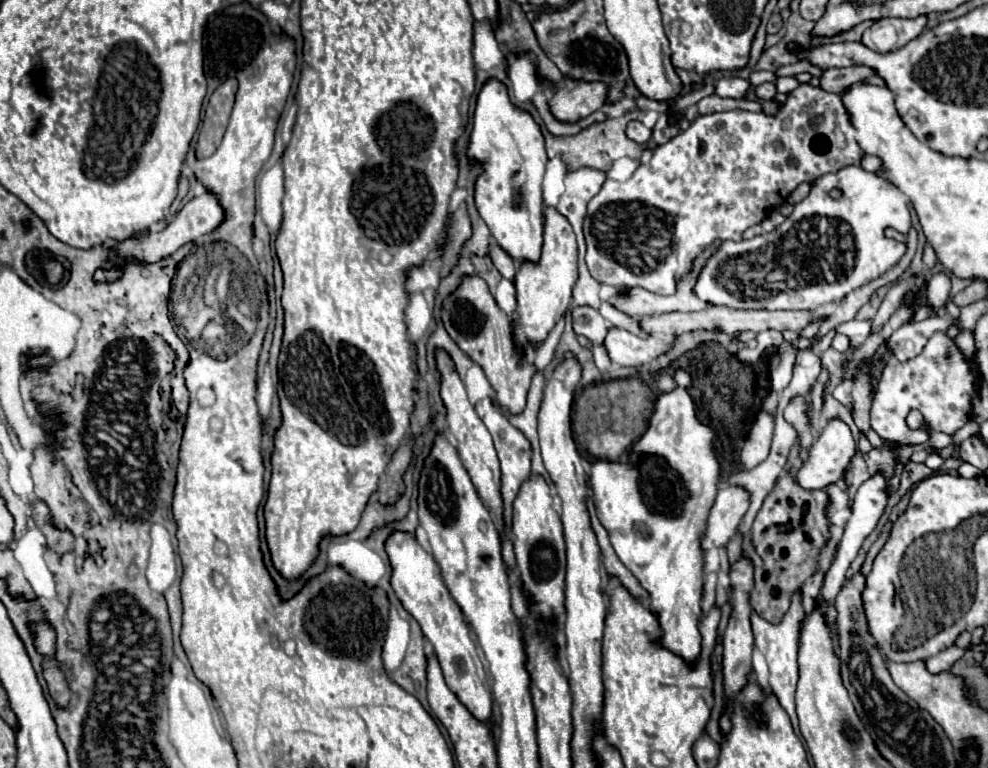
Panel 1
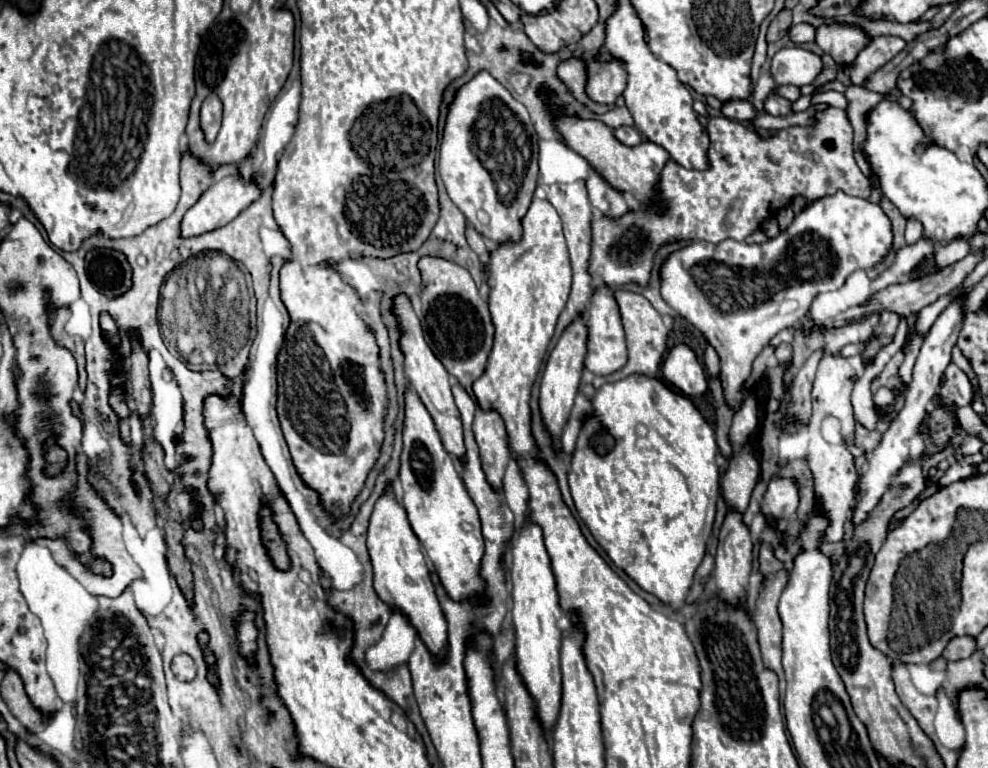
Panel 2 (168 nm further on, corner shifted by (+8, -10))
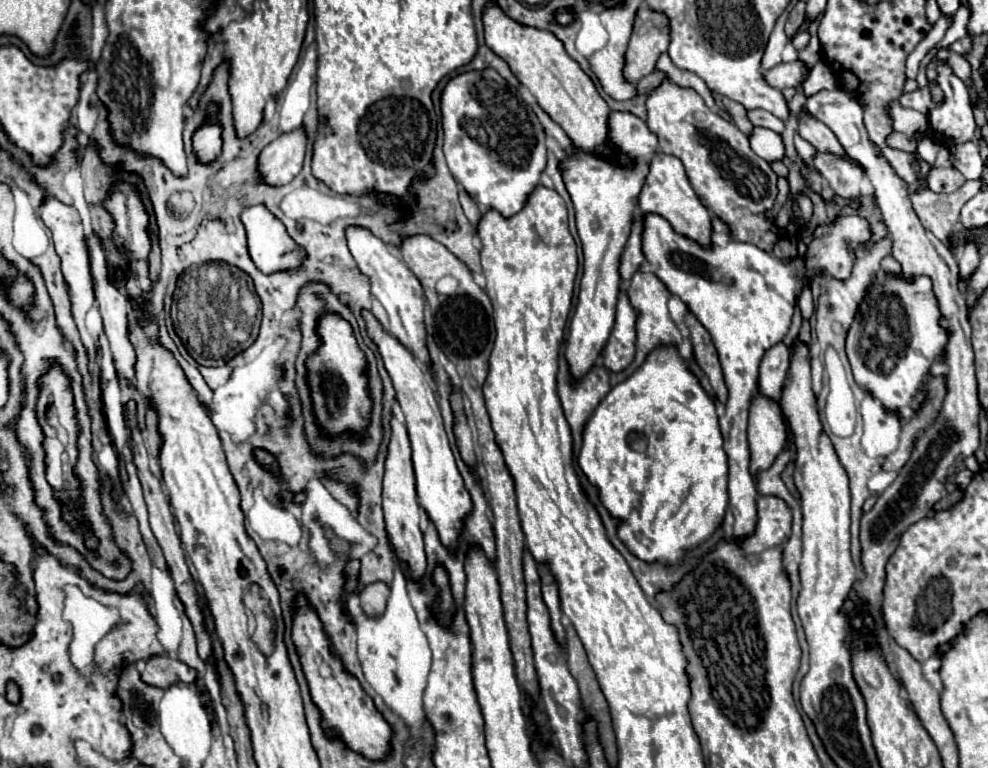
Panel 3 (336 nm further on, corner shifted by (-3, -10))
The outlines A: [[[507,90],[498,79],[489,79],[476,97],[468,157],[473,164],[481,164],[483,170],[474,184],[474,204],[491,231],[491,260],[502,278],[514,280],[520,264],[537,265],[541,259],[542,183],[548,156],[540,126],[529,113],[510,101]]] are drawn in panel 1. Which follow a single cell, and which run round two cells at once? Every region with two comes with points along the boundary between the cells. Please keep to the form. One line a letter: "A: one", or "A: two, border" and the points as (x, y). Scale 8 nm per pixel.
A: two, border (493, 242), (506, 253), (519, 265)

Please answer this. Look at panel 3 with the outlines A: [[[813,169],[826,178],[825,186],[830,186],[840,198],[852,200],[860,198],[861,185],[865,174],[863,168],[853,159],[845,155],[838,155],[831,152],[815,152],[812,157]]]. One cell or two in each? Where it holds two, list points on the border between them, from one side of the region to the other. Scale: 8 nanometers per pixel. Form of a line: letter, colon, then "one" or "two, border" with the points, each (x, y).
A: one

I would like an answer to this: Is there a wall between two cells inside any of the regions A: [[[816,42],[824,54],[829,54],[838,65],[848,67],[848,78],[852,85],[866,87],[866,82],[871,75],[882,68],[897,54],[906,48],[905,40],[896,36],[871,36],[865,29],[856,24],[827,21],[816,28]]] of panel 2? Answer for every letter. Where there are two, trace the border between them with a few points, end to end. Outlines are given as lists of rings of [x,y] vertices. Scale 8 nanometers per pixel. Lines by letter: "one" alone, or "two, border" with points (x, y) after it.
A: two, border (873, 36), (860, 52), (848, 67)

